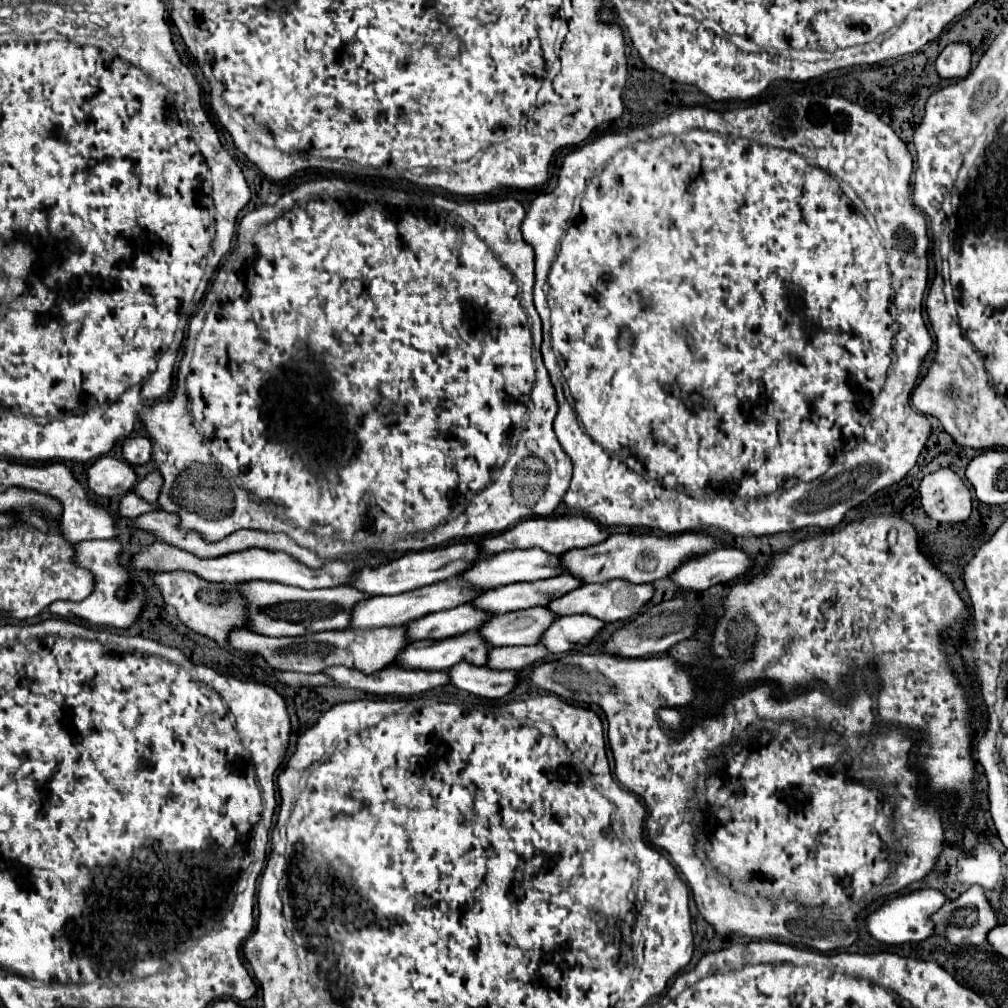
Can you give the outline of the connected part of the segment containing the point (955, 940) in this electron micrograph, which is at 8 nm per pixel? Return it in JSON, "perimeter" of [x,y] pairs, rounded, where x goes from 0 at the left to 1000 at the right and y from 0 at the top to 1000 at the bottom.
{"perimeter":[[[964,879],[950,891],[940,893],[940,897],[937,897],[937,901],[933,901],[933,905],[927,905],[925,917],[927,917],[927,929],[933,929],[946,938],[974,937],[978,933],[978,927],[990,917],[990,911],[982,899],[982,895],[976,889],[976,883],[972,879]]]}

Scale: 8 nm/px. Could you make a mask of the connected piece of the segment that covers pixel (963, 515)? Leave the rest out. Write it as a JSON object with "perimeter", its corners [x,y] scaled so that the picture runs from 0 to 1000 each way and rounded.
{"perimeter":[[[933,464],[917,472],[913,494],[919,510],[931,518],[956,518],[964,508],[962,486],[942,464]]]}

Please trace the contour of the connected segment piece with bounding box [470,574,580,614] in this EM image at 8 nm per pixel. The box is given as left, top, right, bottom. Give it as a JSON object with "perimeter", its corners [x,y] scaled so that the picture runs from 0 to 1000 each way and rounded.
{"perimeter":[[[556,569],[532,577],[510,577],[500,583],[486,583],[476,587],[466,599],[484,609],[500,609],[508,605],[540,601],[546,595],[560,591],[562,587],[573,583],[575,577],[563,569]]]}

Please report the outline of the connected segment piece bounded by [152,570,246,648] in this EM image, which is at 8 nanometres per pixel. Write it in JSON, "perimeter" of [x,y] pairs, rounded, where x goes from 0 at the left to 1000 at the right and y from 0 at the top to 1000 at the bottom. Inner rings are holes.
{"perimeter":[[[157,567],[151,569],[151,577],[155,579],[155,583],[159,585],[163,599],[171,601],[179,613],[179,617],[187,623],[190,623],[196,629],[202,629],[206,633],[212,633],[216,637],[216,641],[224,643],[224,635],[226,635],[226,627],[230,623],[242,623],[242,615],[244,615],[244,605],[240,603],[240,595],[234,591],[236,587],[228,581],[228,579],[210,579],[204,577],[200,573],[196,573],[190,567]],[[212,601],[212,607],[206,607],[204,603]]]}

